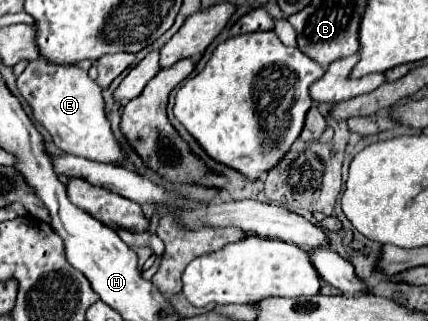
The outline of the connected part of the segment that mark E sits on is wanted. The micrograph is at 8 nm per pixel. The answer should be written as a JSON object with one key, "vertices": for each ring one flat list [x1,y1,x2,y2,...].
{"vertices":[[35,59,17,77,17,89,31,107,31,117,35,123,45,127,53,143,71,155,81,155,99,163,121,165,127,161,127,153,121,149,119,141,111,131,111,123,105,117,105,101,101,97,101,87,89,79,87,71,69,65,51,65,43,59]]}

